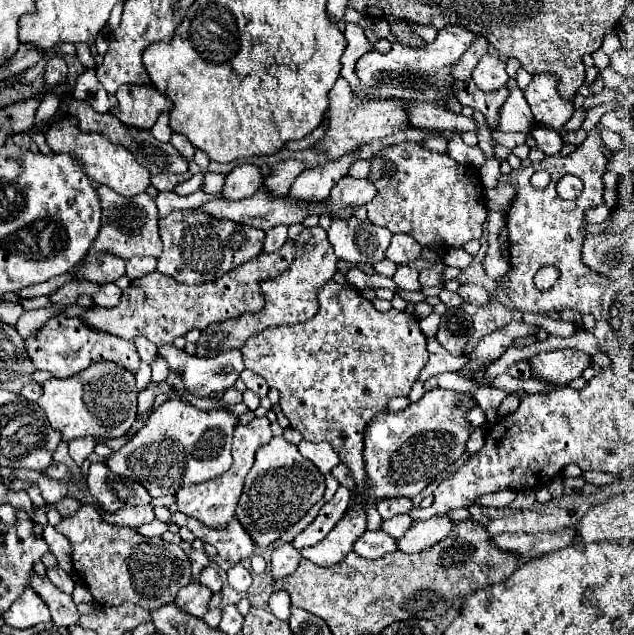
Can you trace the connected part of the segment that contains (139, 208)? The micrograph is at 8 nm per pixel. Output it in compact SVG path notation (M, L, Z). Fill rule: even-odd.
M95 184L95 188L99 190L99 198L103 202L103 230L99 232L99 238L93 242L89 254L93 254L95 250L111 250L111 254L119 254L125 260L129 260L131 256L159 258L163 252L163 242L159 238L159 228L157 228L155 200L145 192L127 198L101 184Z

